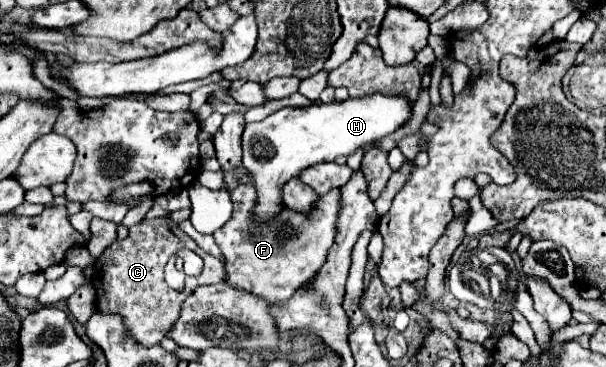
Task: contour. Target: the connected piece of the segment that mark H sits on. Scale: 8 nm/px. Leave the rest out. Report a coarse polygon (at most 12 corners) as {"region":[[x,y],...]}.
{"region":[[408,99],[284,107],[242,133],[252,219],[284,209],[306,167],[402,127]]}

